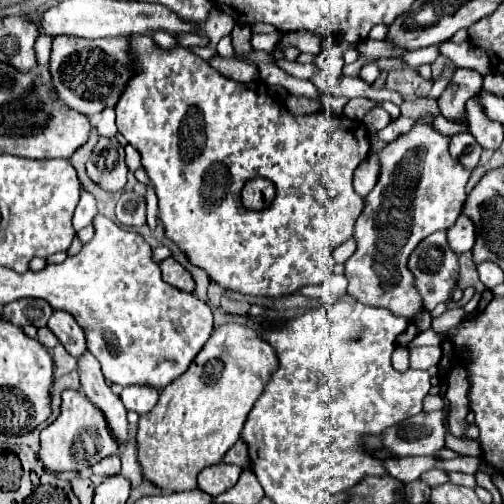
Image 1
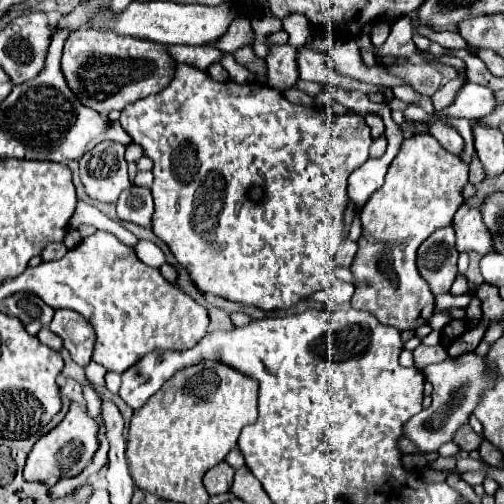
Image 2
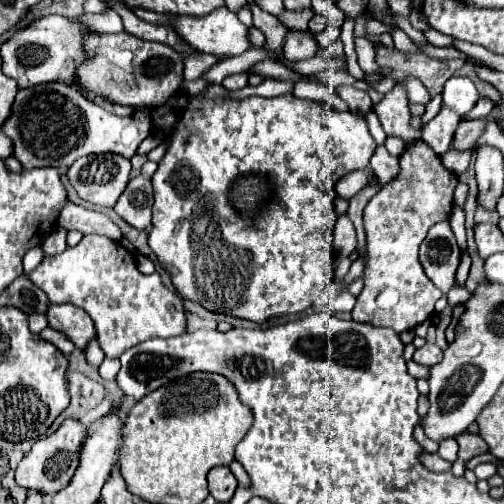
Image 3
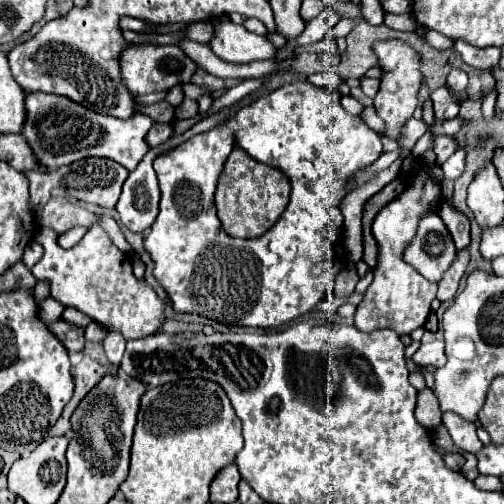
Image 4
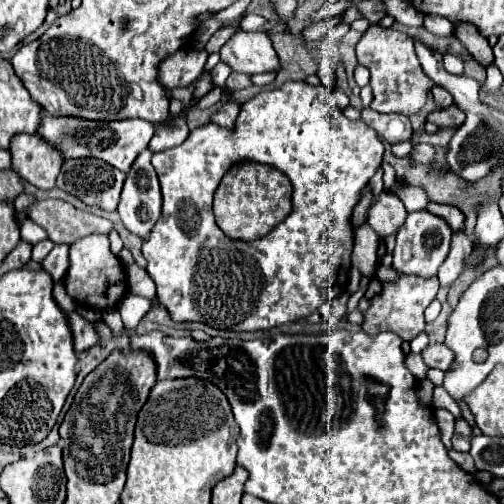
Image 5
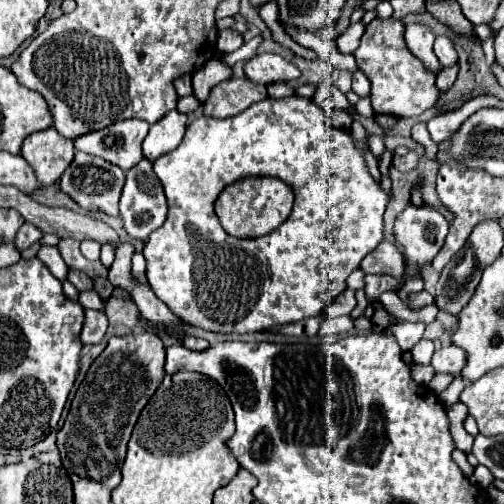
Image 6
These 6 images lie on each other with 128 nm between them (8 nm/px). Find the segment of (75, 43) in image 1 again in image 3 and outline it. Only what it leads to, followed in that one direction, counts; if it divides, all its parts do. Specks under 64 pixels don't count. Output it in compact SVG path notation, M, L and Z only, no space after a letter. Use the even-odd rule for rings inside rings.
M130 32L118 34L88 34L84 38L86 60L76 68L76 82L112 104L148 106L164 104L182 84L182 54L172 46L136 38Z

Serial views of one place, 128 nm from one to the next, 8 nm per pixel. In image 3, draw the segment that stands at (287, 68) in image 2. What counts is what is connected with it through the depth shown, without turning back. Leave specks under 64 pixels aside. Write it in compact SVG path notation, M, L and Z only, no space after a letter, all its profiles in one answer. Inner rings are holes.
M250 2L252 16L254 16L254 26L266 36L266 44L262 46L266 52L282 52L284 48L284 34L288 28L278 22L276 16L264 12L262 8L256 8L256 4Z

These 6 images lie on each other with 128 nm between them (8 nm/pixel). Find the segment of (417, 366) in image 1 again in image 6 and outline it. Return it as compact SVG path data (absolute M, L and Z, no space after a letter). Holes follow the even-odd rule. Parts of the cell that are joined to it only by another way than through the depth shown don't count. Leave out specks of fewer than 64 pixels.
M444 346L434 352L432 366L436 372L448 372L448 374L458 376L460 368L464 366L464 350L456 346Z

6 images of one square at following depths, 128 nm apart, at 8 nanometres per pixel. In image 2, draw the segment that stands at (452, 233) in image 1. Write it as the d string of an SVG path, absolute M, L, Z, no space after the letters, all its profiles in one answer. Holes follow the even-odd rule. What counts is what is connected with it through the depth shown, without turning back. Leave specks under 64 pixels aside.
M464 204L452 222L456 232L456 250L458 252L478 252L480 256L492 250L492 240L488 236L488 228L484 228L482 216L476 208Z

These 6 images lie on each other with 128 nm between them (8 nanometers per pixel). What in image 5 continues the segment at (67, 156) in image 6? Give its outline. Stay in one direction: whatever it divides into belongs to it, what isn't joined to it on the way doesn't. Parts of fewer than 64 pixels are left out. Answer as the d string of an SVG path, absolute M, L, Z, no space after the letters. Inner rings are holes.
M16 134L12 136L10 148L12 168L30 184L50 190L54 188L58 170L62 166L62 156L54 152L50 144L40 140L36 134Z

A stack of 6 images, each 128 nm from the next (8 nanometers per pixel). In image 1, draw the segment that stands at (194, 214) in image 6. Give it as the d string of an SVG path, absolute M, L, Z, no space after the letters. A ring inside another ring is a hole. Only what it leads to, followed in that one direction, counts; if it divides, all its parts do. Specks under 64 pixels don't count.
M128 36L128 44L130 44L128 54L130 54L130 62L132 62L132 76L126 82L126 88L120 94L120 100L116 104L116 126L118 126L118 132L128 140L128 144L132 144L142 156L142 168L146 170L150 184L154 186L156 196L158 196L158 218L166 228L166 236L170 240L174 240L186 252L186 256L192 264L206 270L210 280L214 280L216 284L220 284L222 288L228 288L232 292L252 294L252 296L284 296L284 294L296 292L298 288L302 288L306 284L322 284L336 264L332 258L334 248L338 248L352 236L354 222L364 208L362 198L352 188L354 170L370 152L368 130L366 130L364 122L360 122L360 120L356 122L346 116L338 116L330 110L308 114L308 116L294 116L284 108L284 114L282 114L280 104L274 100L274 96L270 94L268 86L262 80L252 82L252 90L250 90L246 84L218 74L214 68L210 68L208 62L204 62L200 56L196 56L188 48L162 50L158 44L154 44L154 40L150 36ZM256 176L268 178L276 186L276 198L274 198L272 206L266 210L248 210L242 206L242 200L240 200L240 190L242 190L244 182L248 182L250 178L256 178Z

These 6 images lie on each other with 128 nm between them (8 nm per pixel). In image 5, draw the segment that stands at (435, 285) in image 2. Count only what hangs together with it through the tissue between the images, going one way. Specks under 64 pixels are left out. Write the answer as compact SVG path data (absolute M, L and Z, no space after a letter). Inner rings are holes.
M428 210L410 212L404 226L400 228L400 232L396 236L396 248L392 252L394 268L402 274L416 274L422 278L436 276L440 264L446 260L446 256L450 252L450 240L452 240L452 230L442 218L430 214Z

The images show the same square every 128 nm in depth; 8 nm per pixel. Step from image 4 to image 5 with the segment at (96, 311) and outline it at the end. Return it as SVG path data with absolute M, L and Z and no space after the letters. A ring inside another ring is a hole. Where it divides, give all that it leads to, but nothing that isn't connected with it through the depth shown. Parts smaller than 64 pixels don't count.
M30 218L24 220L24 224L22 224L20 230L22 230L22 240L24 242L40 242L40 240L48 238L46 230L42 226L38 226L36 222L32 222ZM90 234L76 240L70 246L68 270L64 274L64 288L68 296L74 298L76 304L90 306L96 310L116 308L126 298L126 292L128 292L126 270L120 258L110 252L110 240L106 234Z

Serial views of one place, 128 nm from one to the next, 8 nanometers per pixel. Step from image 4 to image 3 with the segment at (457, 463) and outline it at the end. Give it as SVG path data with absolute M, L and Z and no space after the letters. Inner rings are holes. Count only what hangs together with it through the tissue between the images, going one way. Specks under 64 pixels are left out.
M422 452L420 454L420 462L432 472L448 472L452 468L452 462L440 458L438 454L430 454L430 452Z

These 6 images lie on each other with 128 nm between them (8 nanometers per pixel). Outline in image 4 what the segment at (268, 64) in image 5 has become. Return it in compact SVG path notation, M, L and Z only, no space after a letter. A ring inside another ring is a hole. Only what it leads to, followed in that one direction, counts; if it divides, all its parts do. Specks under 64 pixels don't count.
M232 20L214 22L212 30L214 32L208 46L224 62L246 64L254 60L274 58L276 54L274 46L268 44L266 36L252 34L242 24L234 24Z

